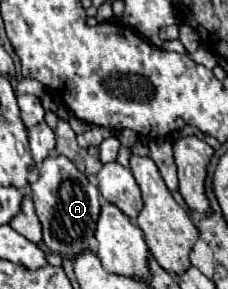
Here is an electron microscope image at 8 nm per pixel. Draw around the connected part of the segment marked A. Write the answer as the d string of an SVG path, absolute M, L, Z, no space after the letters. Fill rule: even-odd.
M50 155L40 167L40 179L30 185L32 201L42 223L44 243L58 255L76 257L90 247L100 215L100 191L76 165L64 155Z

